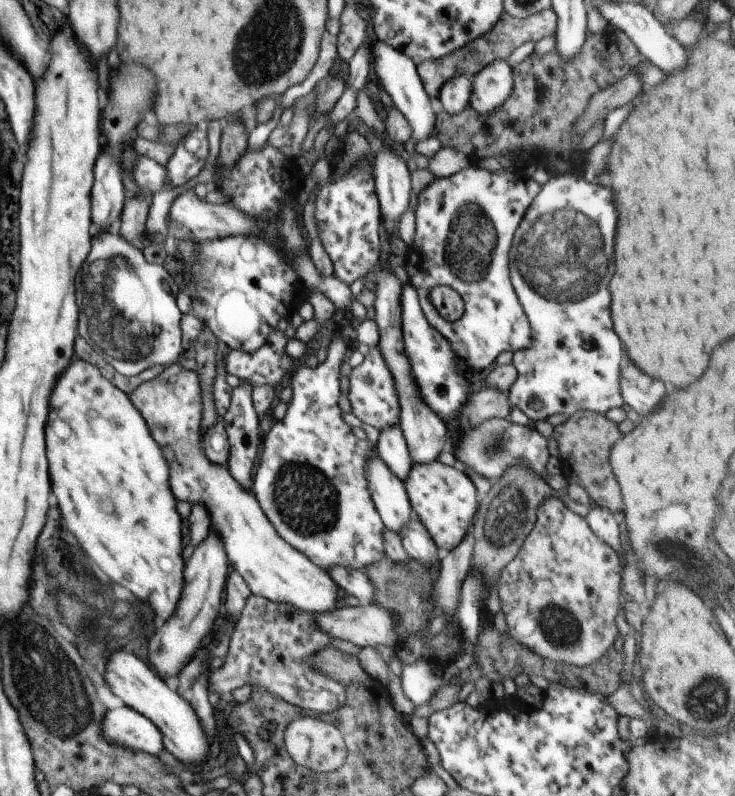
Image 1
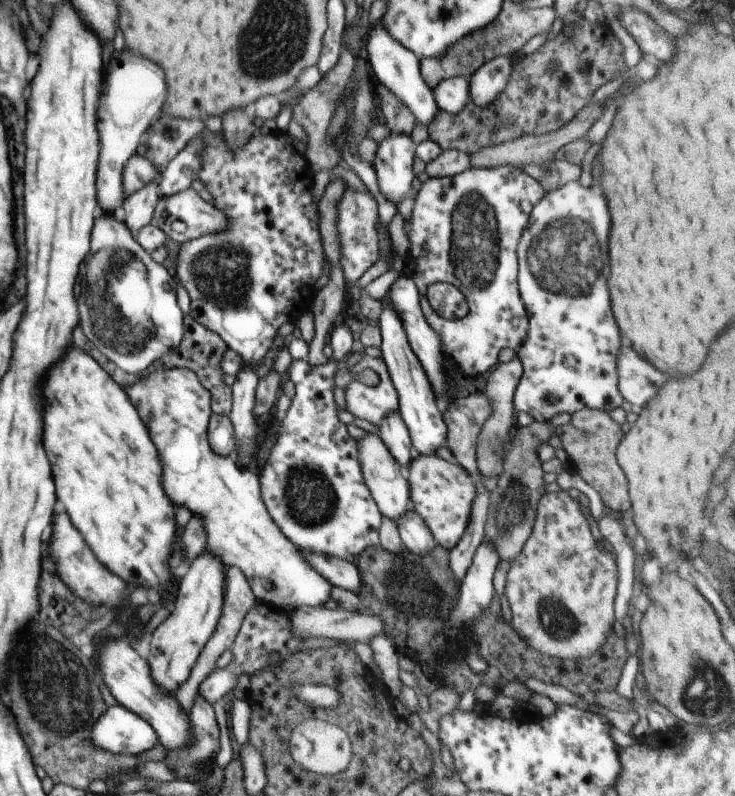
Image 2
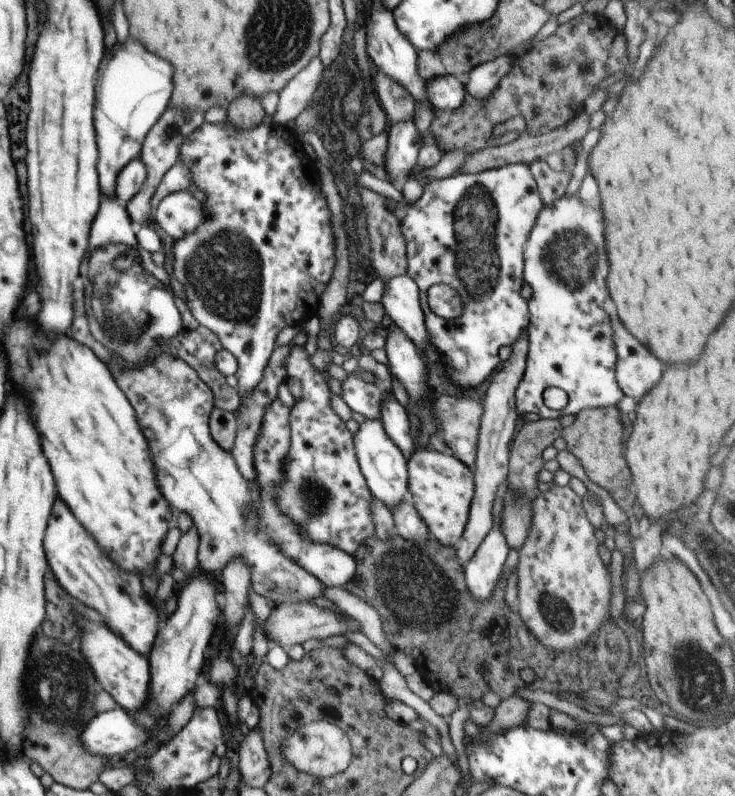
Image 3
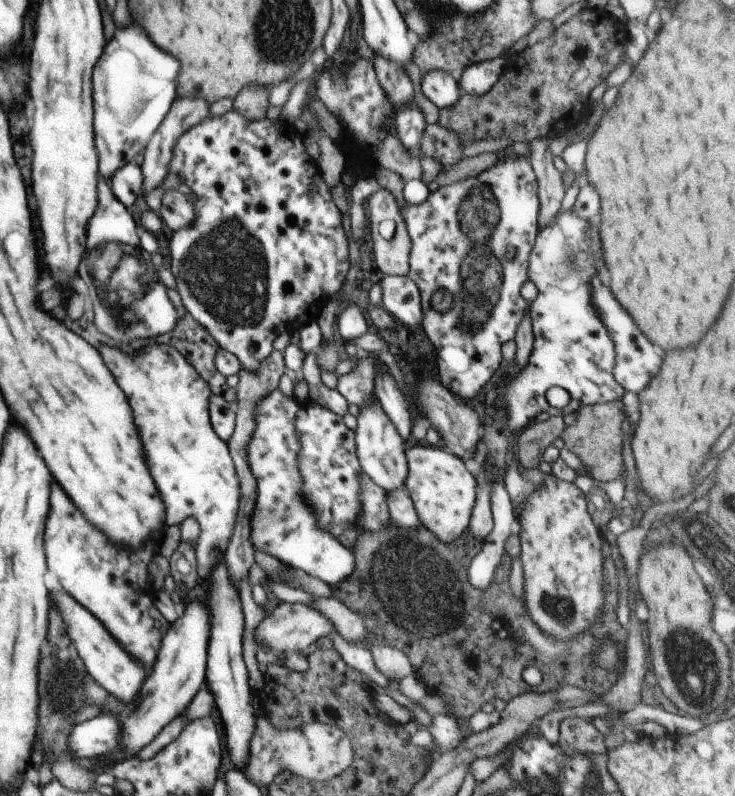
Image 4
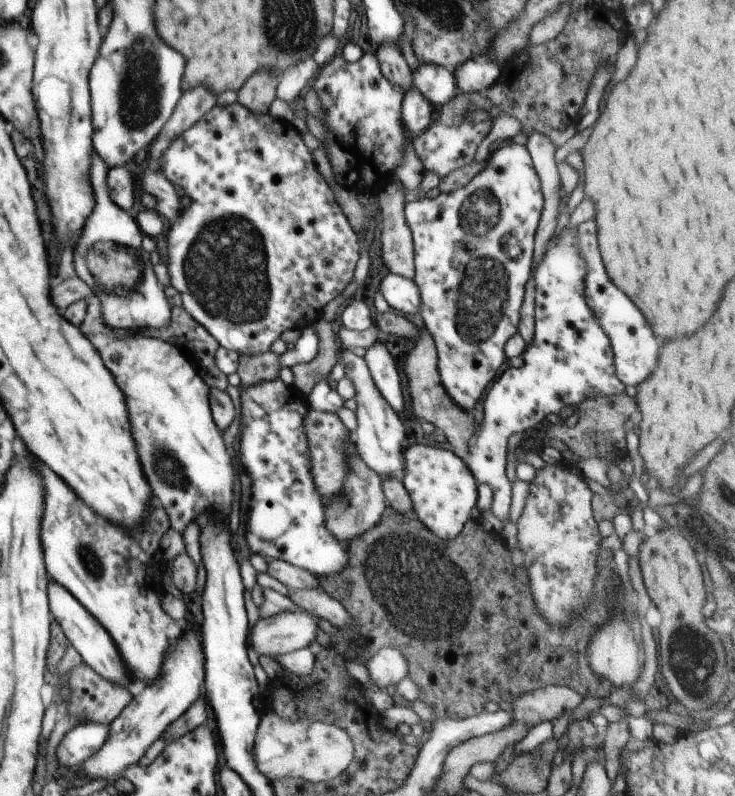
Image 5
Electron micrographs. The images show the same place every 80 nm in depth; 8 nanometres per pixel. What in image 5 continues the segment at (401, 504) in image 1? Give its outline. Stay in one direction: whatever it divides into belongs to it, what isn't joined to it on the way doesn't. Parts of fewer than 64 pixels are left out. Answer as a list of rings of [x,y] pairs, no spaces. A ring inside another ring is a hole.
[[[341,347],[339,362],[344,365],[345,376],[348,377],[356,389],[357,427],[353,432],[353,442],[359,450],[364,462],[382,477],[402,476],[404,455],[402,442],[406,438],[403,420],[392,408],[392,405],[380,394],[368,368],[366,359],[357,356],[352,349]]]

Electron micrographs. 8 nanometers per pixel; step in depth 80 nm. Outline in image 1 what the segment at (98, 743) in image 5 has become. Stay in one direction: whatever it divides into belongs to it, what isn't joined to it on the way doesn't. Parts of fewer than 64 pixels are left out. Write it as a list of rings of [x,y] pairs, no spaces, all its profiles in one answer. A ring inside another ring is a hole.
[[[126,705],[107,709],[101,724],[101,735],[115,747],[130,748],[154,756],[165,748],[159,728]]]

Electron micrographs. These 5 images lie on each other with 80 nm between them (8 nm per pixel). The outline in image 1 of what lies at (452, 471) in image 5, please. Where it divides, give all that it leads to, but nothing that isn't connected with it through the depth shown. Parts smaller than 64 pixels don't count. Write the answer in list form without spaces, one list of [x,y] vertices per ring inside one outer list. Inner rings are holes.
[[[440,460],[413,463],[405,480],[410,504],[441,553],[456,548],[470,532],[480,501],[471,478],[458,466],[446,465]]]

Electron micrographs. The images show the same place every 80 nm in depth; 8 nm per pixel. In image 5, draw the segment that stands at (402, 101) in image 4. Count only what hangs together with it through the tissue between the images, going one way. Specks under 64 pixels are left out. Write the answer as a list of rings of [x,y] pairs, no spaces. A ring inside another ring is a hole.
[[[384,43],[377,48],[376,53],[382,74],[392,83],[405,90],[412,89],[413,72],[408,67],[406,58],[396,43]]]

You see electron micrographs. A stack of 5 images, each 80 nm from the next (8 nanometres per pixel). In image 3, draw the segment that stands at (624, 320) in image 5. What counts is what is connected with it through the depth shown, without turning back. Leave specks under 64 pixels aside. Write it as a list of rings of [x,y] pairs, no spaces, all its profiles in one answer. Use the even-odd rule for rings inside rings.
[[[622,322],[613,328],[615,333],[615,351],[618,360],[615,366],[615,377],[622,392],[636,400],[646,390],[650,390],[662,376],[662,362],[652,356],[652,352],[642,346]]]

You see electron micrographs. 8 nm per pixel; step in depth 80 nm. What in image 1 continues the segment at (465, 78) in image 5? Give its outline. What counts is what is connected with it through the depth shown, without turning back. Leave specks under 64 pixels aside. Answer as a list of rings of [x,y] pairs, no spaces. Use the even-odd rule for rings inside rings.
[[[495,60],[472,76],[470,106],[473,114],[484,114],[503,105],[513,89],[513,69],[508,61]]]

